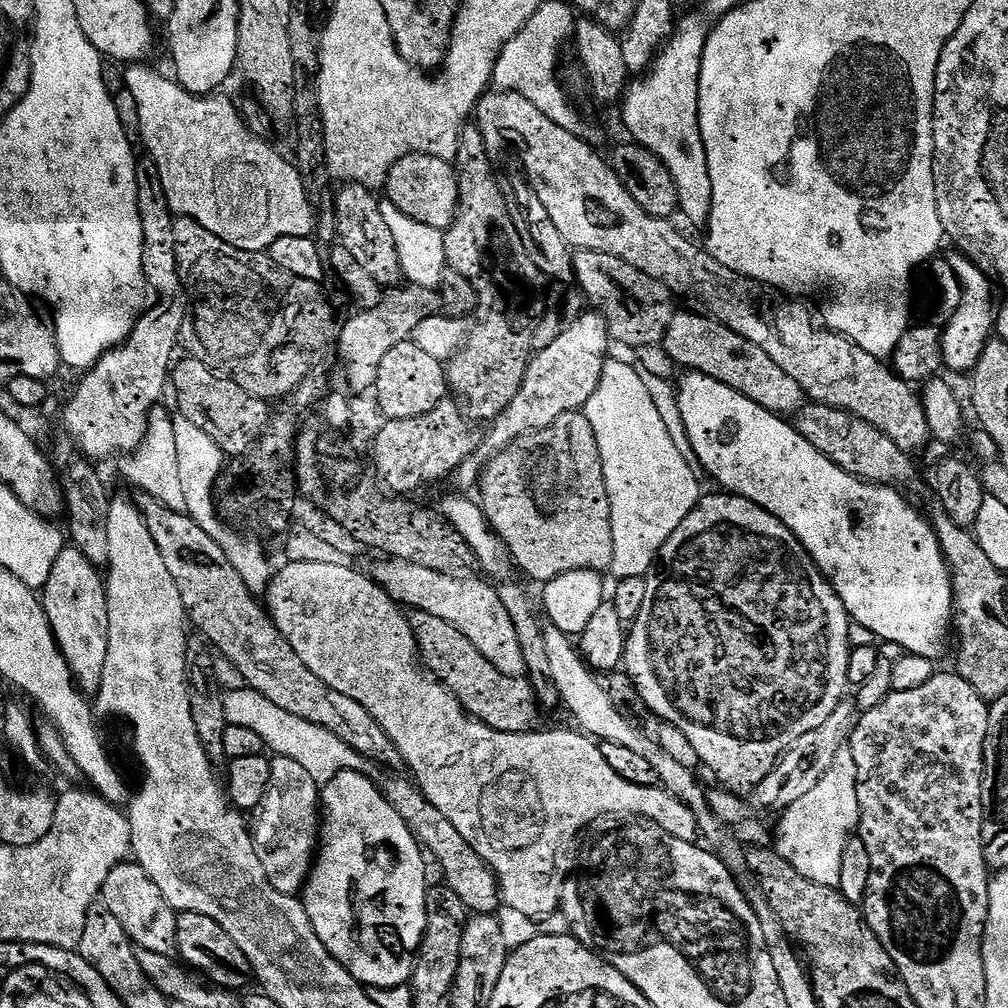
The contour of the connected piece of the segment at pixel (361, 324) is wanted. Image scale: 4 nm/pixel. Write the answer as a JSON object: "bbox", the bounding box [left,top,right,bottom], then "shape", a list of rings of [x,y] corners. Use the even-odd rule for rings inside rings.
{"bbox":[339,284,442,392],"shape":[[[408,284],[405,289],[405,292],[397,300],[388,298],[378,306],[357,311],[346,322],[340,342],[339,363],[342,365],[342,370],[344,368],[344,376],[348,379],[349,386],[356,392],[364,392],[367,388],[369,391],[378,378],[378,366],[382,366],[382,358],[386,358],[386,354],[390,354],[390,350],[394,350],[394,346],[398,346],[403,340],[409,339],[414,326],[418,326],[418,322],[422,322],[422,318],[430,318],[441,311],[442,305],[439,295],[433,289],[423,288],[418,290],[417,284]]]}

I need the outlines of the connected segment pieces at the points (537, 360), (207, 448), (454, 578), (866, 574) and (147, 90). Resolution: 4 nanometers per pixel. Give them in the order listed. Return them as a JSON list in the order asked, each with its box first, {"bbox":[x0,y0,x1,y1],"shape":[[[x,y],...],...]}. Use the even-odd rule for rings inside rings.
[{"bbox":[452,312,612,491],"shape":[[[597,312],[589,313],[578,320],[573,319],[550,346],[533,355],[514,401],[489,425],[490,430],[481,437],[478,450],[453,473],[452,482],[459,487],[459,491],[473,491],[479,485],[485,465],[518,437],[544,429],[562,414],[583,409],[590,400],[590,395],[594,394],[601,380],[609,355],[608,344],[611,345],[612,339],[608,335],[606,319]]]},{"bbox":[174,422,274,594],"shape":[[[177,422],[174,426],[174,443],[178,446],[178,475],[186,497],[186,514],[195,524],[202,526],[202,530],[206,530],[206,534],[210,534],[210,538],[214,538],[218,546],[222,546],[222,554],[230,558],[230,566],[238,570],[242,582],[246,582],[246,586],[253,594],[267,592],[268,583],[272,581],[274,575],[274,568],[268,565],[263,546],[254,537],[243,536],[242,533],[227,528],[228,524],[216,509],[213,492],[216,479],[226,468],[224,451],[218,446],[218,442],[214,442],[214,438],[210,438],[210,434],[198,430],[198,426],[187,422]]]},{"bbox":[370,560,525,675],"shape":[[[388,560],[384,563],[386,564],[371,569],[370,575],[377,584],[390,593],[397,604],[408,610],[434,614],[434,618],[442,618],[442,622],[450,622],[450,626],[466,634],[466,638],[470,638],[470,642],[474,642],[474,646],[478,646],[481,654],[490,662],[494,662],[494,666],[498,666],[502,674],[525,675],[522,650],[518,646],[518,634],[514,634],[514,622],[510,622],[510,614],[506,614],[506,606],[502,606],[499,591],[495,587],[491,588],[487,584],[489,583],[487,579],[471,580],[471,575],[468,574],[442,574],[438,570],[426,570],[426,566],[414,566],[405,560]]]},{"bbox":[676,372,954,662],"shape":[[[688,372],[685,377],[685,380],[678,384],[676,398],[678,410],[682,414],[682,422],[685,423],[685,432],[689,436],[695,463],[701,469],[704,467],[724,487],[721,489],[737,496],[746,497],[750,502],[762,506],[774,518],[781,520],[798,538],[800,545],[808,551],[810,558],[818,566],[818,570],[828,579],[828,584],[838,594],[838,598],[842,598],[849,617],[855,623],[857,620],[866,631],[873,632],[877,636],[877,638],[875,637],[877,641],[888,640],[884,642],[903,650],[905,653],[930,658],[933,662],[939,661],[939,656],[943,654],[944,647],[948,644],[948,636],[950,640],[950,629],[954,624],[952,575],[948,573],[948,563],[944,561],[939,540],[929,517],[927,515],[923,516],[907,500],[909,497],[903,491],[889,488],[886,484],[869,484],[867,480],[860,480],[856,476],[846,474],[846,470],[842,470],[834,462],[830,462],[830,458],[826,458],[818,450],[814,450],[814,446],[810,446],[810,442],[806,442],[804,435],[789,423],[785,417],[778,416],[775,412],[768,412],[762,406],[758,406],[758,402],[738,394],[738,390],[734,390],[701,372]]]},{"bbox":[123,62,316,252],"shape":[[[136,62],[124,72],[123,87],[134,94],[134,99],[138,102],[138,122],[140,123],[140,138],[143,147],[148,147],[147,155],[158,166],[158,174],[162,174],[162,190],[166,190],[166,202],[170,206],[173,217],[185,216],[194,222],[198,222],[198,226],[202,226],[206,230],[210,230],[210,234],[214,234],[218,238],[222,238],[222,242],[226,242],[230,246],[234,246],[238,250],[246,250],[247,252],[262,252],[267,250],[274,242],[278,242],[278,238],[290,238],[291,236],[312,236],[316,231],[316,212],[312,208],[310,198],[306,194],[306,186],[302,186],[302,178],[299,170],[296,169],[295,163],[291,159],[288,160],[284,156],[279,156],[270,145],[258,137],[252,136],[250,129],[244,125],[244,120],[240,117],[238,109],[232,105],[232,100],[225,94],[213,94],[210,96],[192,96],[182,85],[176,83],[175,79],[163,76],[160,72],[155,72],[149,65],[144,62]]]}]

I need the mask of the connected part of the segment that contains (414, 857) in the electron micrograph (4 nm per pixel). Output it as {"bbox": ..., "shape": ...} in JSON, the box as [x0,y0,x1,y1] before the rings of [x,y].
{"bbox":[302,772,430,988],"shape":[[[339,772],[330,783],[323,785],[322,827],[318,833],[318,855],[312,865],[312,871],[308,873],[308,881],[304,884],[302,903],[312,923],[312,929],[318,934],[326,950],[359,984],[368,988],[398,988],[411,981],[412,968],[416,965],[416,953],[420,951],[420,943],[426,930],[426,894],[430,887],[430,879],[428,880],[428,872],[424,869],[426,856],[419,840],[408,829],[408,823],[401,818],[398,810],[390,806],[383,791],[374,781],[372,776],[364,776],[361,772]]]}

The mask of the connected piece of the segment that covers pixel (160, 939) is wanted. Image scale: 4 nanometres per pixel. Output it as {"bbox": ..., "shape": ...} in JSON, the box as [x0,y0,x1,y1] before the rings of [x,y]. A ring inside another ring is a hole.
{"bbox":[102,862,177,957],"shape":[[[135,862],[119,864],[110,874],[104,883],[102,903],[122,922],[122,930],[131,938],[136,948],[154,950],[154,954],[175,957],[176,950],[176,918],[177,911],[171,908],[162,898],[162,890],[154,886],[154,882],[142,870],[142,866]]]}

